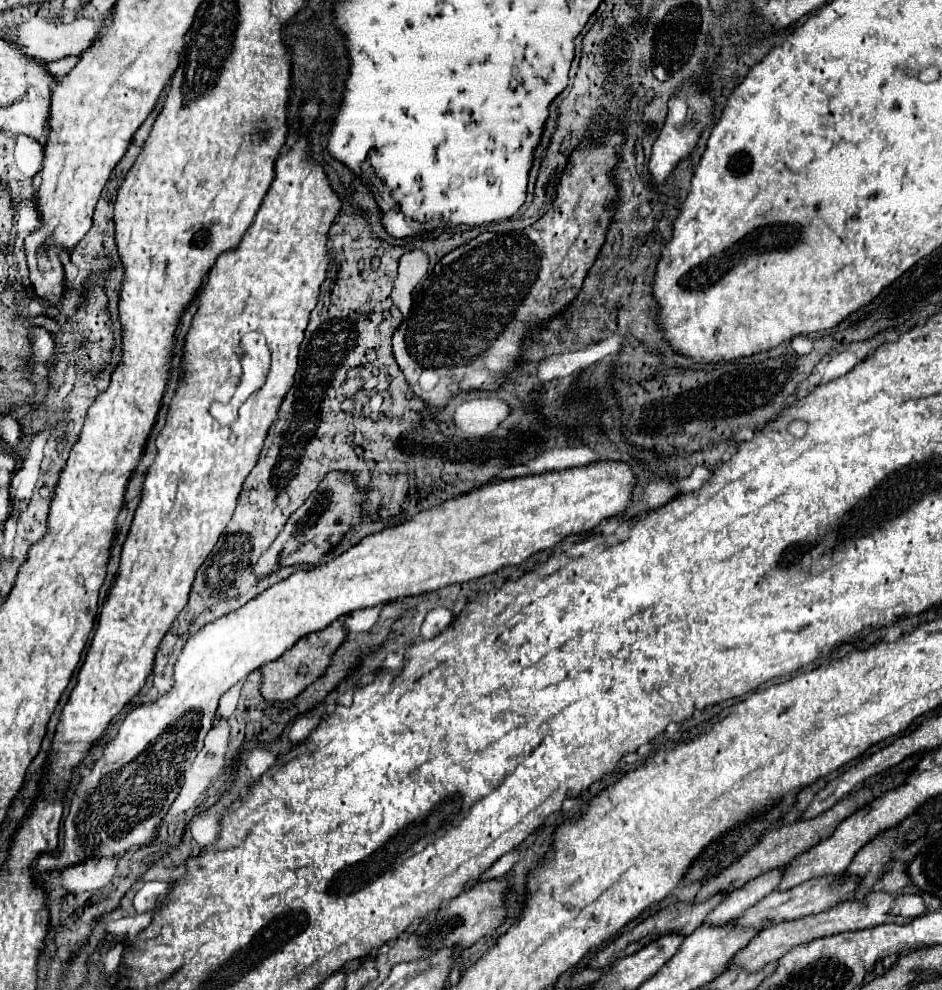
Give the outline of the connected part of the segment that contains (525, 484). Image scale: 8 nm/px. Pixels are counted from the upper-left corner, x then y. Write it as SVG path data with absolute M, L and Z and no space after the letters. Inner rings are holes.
M594 462L594 464L588 464L588 466L580 466L580 468L566 468L566 470L556 470L556 472L544 472L544 474L534 474L534 476L524 476L524 478L514 478L514 480L498 480L498 482L490 482L482 488L476 488L464 496L458 496L458 498L452 498L436 508L430 508L430 510L424 510L424 512L418 512L414 518L406 520L404 524L398 524L398 526L392 526L392 528L384 528L382 532L376 532L376 534L370 534L366 538L362 538L358 544L350 546L346 552L342 552L338 558L334 560L328 560L320 566L314 566L310 570L298 570L294 574L290 574L290 578L270 586L268 590L264 590L262 594L258 594L256 598L252 598L248 604L244 604L242 608L222 616L222 618L216 618L208 624L204 624L198 632L190 634L188 642L184 644L176 664L174 664L174 684L172 684L172 690L166 692L162 698L156 698L152 702L146 702L138 708L134 708L122 722L122 726L118 728L118 734L104 746L104 756L100 760L96 760L96 764L92 766L90 770L90 776L84 776L80 780L80 784L76 786L74 790L74 796L70 800L70 810L68 810L68 816L64 820L64 846L60 850L60 854L42 854L38 860L36 860L36 870L38 872L50 872L50 870L62 870L62 868L68 868L72 864L78 864L82 860L98 860L98 858L108 858L108 856L122 856L126 852L130 852L132 848L142 848L142 846L150 846L156 836L158 836L158 828L166 816L166 812L170 810L180 786L182 786L182 776L184 776L184 770L190 768L192 760L196 758L196 754L202 750L204 746L204 736L208 734L208 730L212 728L212 718L216 714L216 708L218 708L218 698L230 690L234 684L238 684L240 680L244 680L250 672L262 668L264 664L268 664L270 660L276 660L278 656L282 656L286 650L290 650L302 636L310 634L310 632L318 632L322 628L326 628L328 624L332 624L334 620L354 612L354 610L360 610L360 608L370 608L370 606L380 606L380 604L386 604L386 602L392 602L392 600L398 600L398 598L406 598L406 596L418 596L418 594L426 594L426 592L434 592L434 590L440 590L440 588L446 588L450 584L456 584L456 582L468 582L468 580L474 580L474 578L480 578L480 576L486 576L486 574L492 574L504 566L516 566L520 562L524 562L526 558L530 558L532 554L540 552L540 550L546 550L546 548L552 548L554 544L558 544L560 540L564 540L566 536L570 534L580 534L580 532L586 532L586 530L592 530L594 526L598 526L602 520L610 518L610 516L616 516L620 512L626 510L628 502L630 502L630 494L632 494L632 488L634 488L634 472L628 464L624 462Z

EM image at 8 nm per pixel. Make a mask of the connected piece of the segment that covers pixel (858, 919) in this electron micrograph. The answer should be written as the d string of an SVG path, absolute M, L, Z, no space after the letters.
M870 892L870 896L866 896L866 900L858 900L858 904L838 904L836 908L820 912L820 914L802 916L798 920L788 920L786 924L776 924L774 928L762 930L744 950L738 952L738 956L732 962L742 964L750 972L756 972L756 970L764 968L768 962L782 958L790 948L812 942L816 938L840 934L840 932L846 932L846 930L864 930L864 928L872 928L872 926L878 926L878 924L884 924L884 922L906 924L908 922L906 918L890 914L892 902L894 902L894 894L890 894L890 892Z

